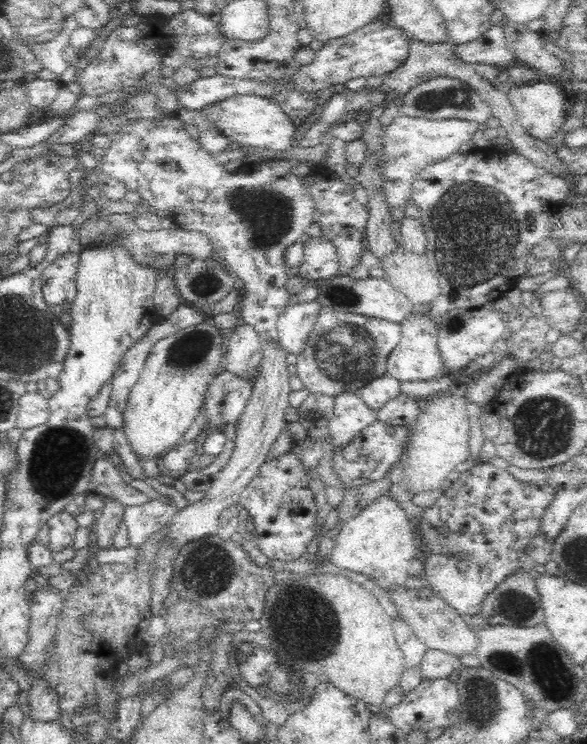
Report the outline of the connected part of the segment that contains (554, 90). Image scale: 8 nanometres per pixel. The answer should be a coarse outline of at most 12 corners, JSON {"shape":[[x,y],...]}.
{"shape":[[556,81],[504,86],[517,122],[549,142],[567,122]]}

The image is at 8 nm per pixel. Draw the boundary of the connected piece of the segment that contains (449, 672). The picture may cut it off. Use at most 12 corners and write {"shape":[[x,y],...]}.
{"shape":[[428,649],[421,676],[454,678],[463,667],[460,657]]}

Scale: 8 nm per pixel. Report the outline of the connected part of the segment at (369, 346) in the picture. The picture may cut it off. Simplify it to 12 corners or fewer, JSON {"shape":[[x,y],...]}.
{"shape":[[322,307],[293,369],[335,397],[387,374],[401,325]]}

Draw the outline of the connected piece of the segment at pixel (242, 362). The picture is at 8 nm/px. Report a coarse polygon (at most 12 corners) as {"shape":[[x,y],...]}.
{"shape":[[241,322],[226,333],[223,369],[254,384],[263,347]]}

